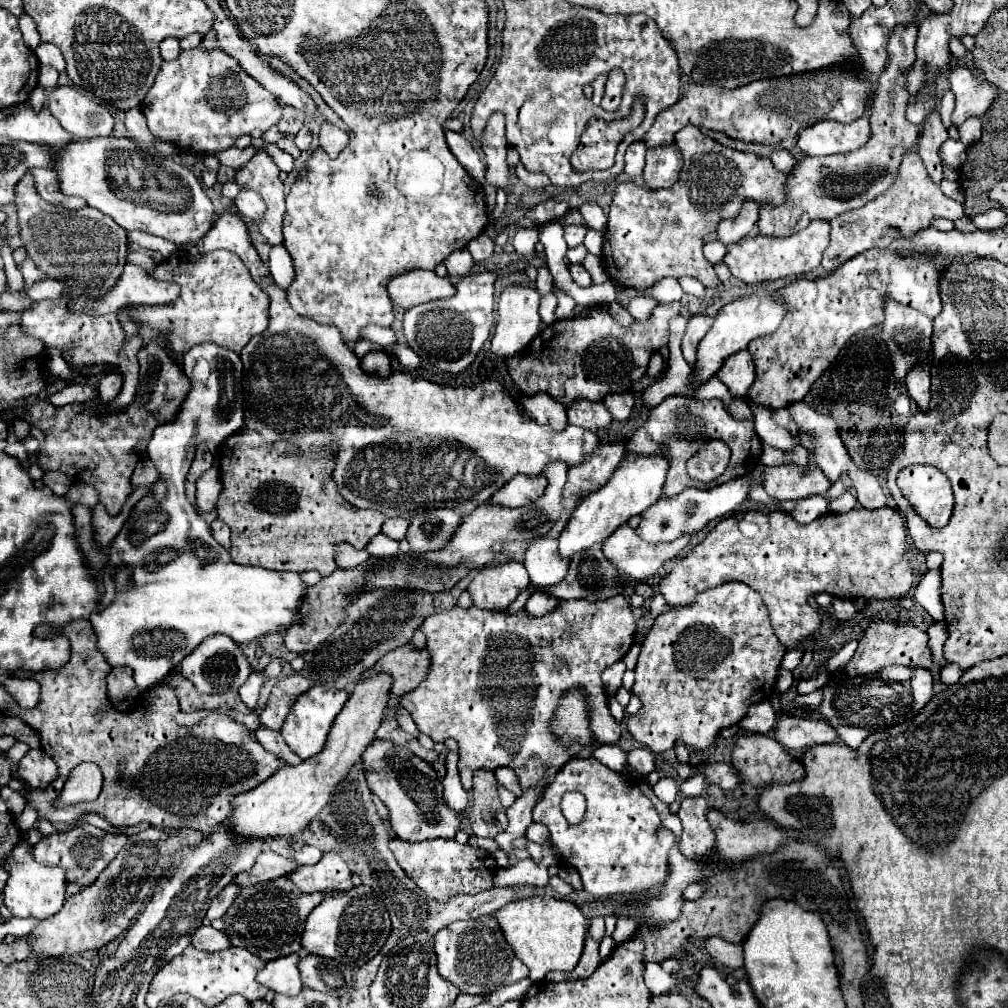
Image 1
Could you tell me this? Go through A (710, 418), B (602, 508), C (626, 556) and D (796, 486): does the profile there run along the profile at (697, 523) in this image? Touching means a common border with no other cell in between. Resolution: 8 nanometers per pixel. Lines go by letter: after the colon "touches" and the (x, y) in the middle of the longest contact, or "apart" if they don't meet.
A: touches (712, 487)
B: touches (650, 505)
C: touches (660, 541)
D: touches (764, 475)

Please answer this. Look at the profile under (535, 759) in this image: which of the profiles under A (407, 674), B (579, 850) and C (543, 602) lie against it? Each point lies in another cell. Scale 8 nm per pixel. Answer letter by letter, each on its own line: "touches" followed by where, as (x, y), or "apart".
A: touches (423, 678)
B: touches (559, 770)
C: touches (543, 614)

